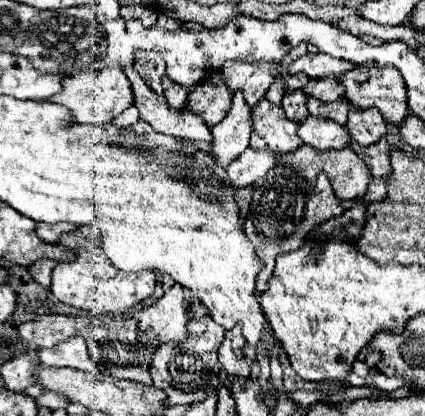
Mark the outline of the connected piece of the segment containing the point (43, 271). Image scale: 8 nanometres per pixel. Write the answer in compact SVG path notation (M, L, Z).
M43 259L43 261L35 263L35 265L29 269L29 273L31 273L31 277L33 277L41 287L49 289L53 267L55 267L55 261L53 261L53 259Z

